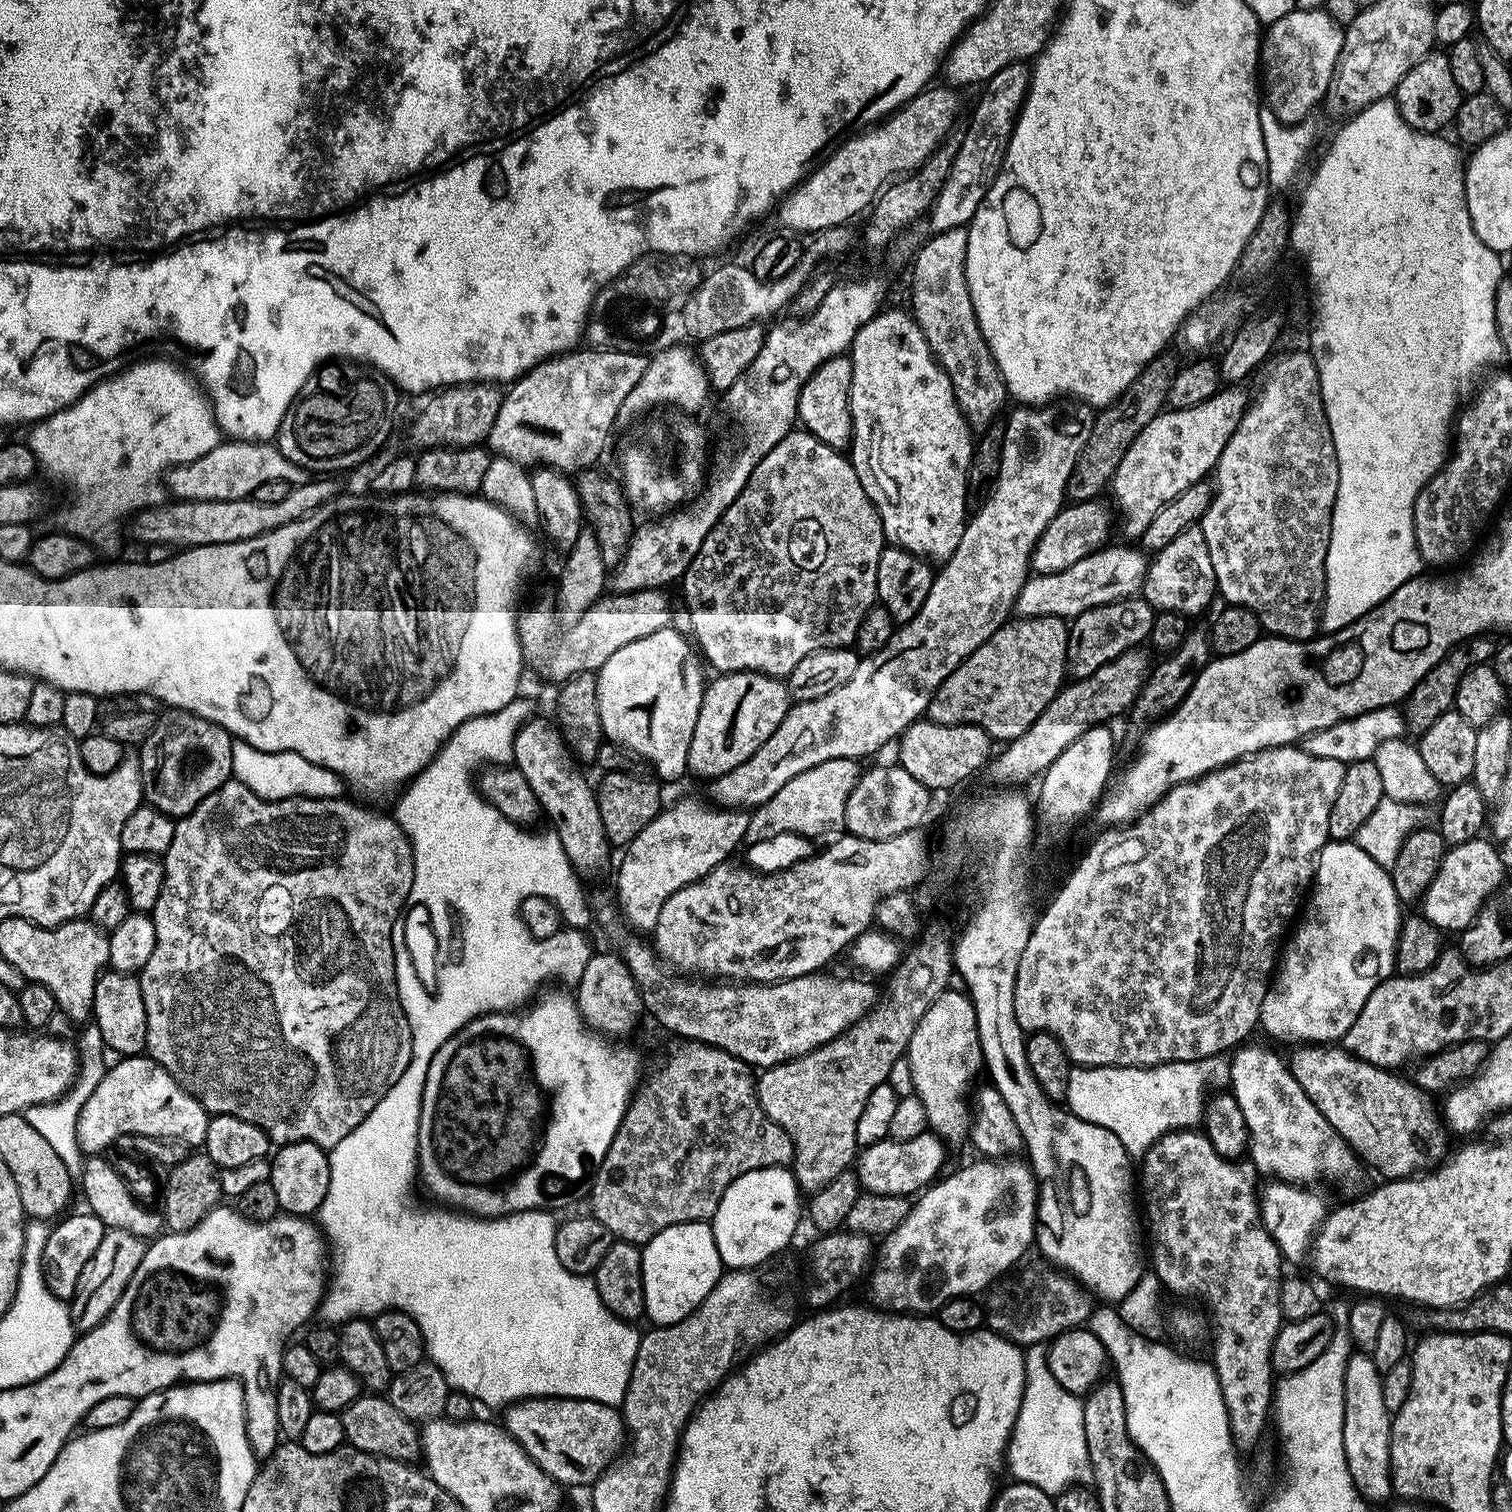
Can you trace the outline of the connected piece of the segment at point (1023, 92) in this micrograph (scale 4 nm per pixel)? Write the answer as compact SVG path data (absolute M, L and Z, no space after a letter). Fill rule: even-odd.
M1021 62L998 70L998 74L994 74L994 78L983 85L984 93L972 112L972 121L969 122L968 129L962 132L954 166L928 211L926 225L928 224L929 233L945 232L971 224L978 206L986 198L988 187L996 180L1000 167L1004 165L1004 151L1008 148L1012 127L1020 116L1020 108L1028 97L1028 87L1031 84L1029 65Z

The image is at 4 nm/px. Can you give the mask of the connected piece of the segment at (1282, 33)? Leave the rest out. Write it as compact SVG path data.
M1295 10L1267 25L1260 46L1259 75L1262 77L1262 100L1273 114L1286 125L1303 124L1315 108L1321 107L1322 101L1332 81L1340 51L1344 45L1344 28L1332 20L1325 10Z

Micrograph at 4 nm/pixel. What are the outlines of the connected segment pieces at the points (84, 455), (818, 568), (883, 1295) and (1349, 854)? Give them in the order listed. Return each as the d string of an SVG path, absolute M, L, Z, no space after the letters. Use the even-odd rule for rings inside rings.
M171 359L141 360L144 360L141 364L129 363L123 370L101 380L70 406L33 423L32 433L26 436L26 443L34 450L42 472L52 480L68 484L69 490L76 495L76 501L61 510L59 527L81 540L94 542L99 551L101 548L104 552L112 552L119 546L116 531L123 516L131 518L146 508L165 503L166 488L162 481L167 469L194 462L222 443L222 433L216 425L212 405L199 383Z
M793 430L774 446L754 466L746 486L734 498L726 511L720 516L720 521L706 534L706 542L702 542L702 550L694 554L694 562L690 562L690 570L686 570L682 587L684 587L683 607L688 609L688 617L692 623L690 633L699 655L708 660L717 669L717 673L726 672L761 672L764 676L786 678L806 658L806 654L814 654L814 650L830 650L831 648L846 648L855 645L858 634L858 622L876 603L876 579L878 578L878 562L884 553L886 541L880 516L870 502L866 490L862 490L862 482L854 470L851 459L843 451L826 446L818 438L803 430Z
M987 1158L977 1159L977 1164L968 1164L965 1168L960 1168L957 1172L952 1172L948 1177L937 1179L928 1185L915 1197L910 1214L906 1214L906 1219L898 1230L894 1230L888 1236L883 1237L881 1246L874 1256L874 1263L867 1277L868 1292L872 1295L871 1303L881 1310L887 1310L892 1314L935 1314L939 1308L950 1298L959 1296L975 1297L976 1292L980 1292L984 1287L995 1285L1007 1273L1007 1268L1012 1268L1028 1252L1028 1247L1033 1247L1036 1239L1036 1198L1038 1195L1038 1185L1031 1167L1023 1159L1005 1158L1003 1160L990 1160Z
M1333 840L1325 844L1316 858L1314 883L1307 900L1299 917L1300 925L1299 920L1295 925L1292 941L1285 948L1283 945L1279 953L1278 971L1269 983L1266 998L1262 998L1259 1027L1265 1028L1276 1040L1328 1046L1343 1041L1346 1030L1354 1026L1354 1018L1358 1018L1362 1006L1366 1006L1366 998L1393 975L1402 902L1396 896L1389 869L1378 866L1378 862L1352 840Z

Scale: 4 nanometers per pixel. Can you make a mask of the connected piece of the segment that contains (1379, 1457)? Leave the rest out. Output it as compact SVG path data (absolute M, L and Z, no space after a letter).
M1353 1351L1346 1362L1344 1375L1342 1446L1346 1450L1346 1466L1350 1466L1350 1478L1358 1494L1372 1506L1383 1500L1391 1501L1394 1496L1390 1458L1392 1417L1393 1413L1386 1410L1386 1402L1382 1399L1382 1374L1378 1366L1374 1366L1369 1353Z

